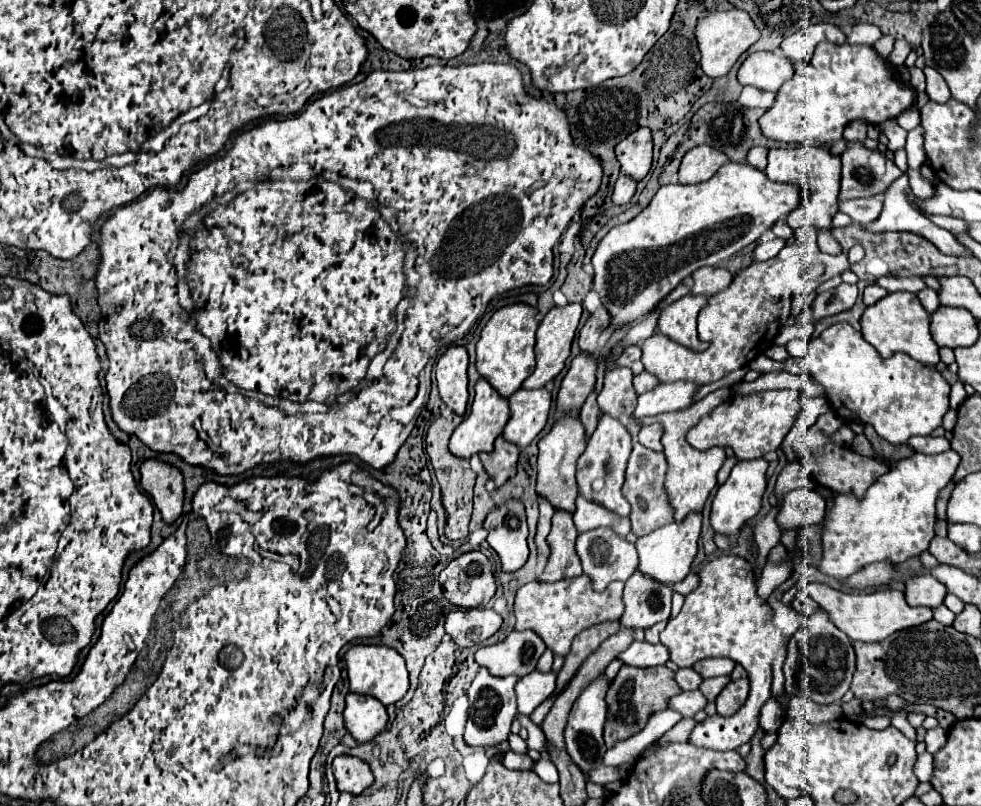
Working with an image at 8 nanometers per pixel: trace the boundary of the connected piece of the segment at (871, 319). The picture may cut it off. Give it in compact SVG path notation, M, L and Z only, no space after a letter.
M892 292L888 296L884 296L882 300L878 300L876 304L868 306L860 318L860 324L862 324L864 338L884 358L890 358L894 352L904 352L922 364L936 366L940 362L940 356L938 356L938 344L932 340L932 334L928 328L930 326L928 318L930 318L930 314L924 310L924 306L920 304L916 294Z

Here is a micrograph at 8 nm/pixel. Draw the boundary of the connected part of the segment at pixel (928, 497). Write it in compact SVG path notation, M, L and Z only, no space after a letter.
M946 450L936 456L916 452L914 456L896 462L888 474L880 476L862 500L838 494L834 508L826 514L822 532L824 556L818 562L818 570L842 580L870 562L892 560L900 564L924 552L934 538L934 504L938 492L950 482L958 464L960 454L956 450Z

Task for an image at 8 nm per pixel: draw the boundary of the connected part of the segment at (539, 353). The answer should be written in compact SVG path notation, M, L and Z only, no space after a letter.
M566 304L562 308L554 306L542 320L542 324L538 326L536 332L536 368L534 372L522 382L522 388L544 388L546 382L550 382L554 376L558 376L564 368L564 362L570 356L570 346L574 340L574 332L578 328L580 322L580 314L582 314L582 306L580 304Z

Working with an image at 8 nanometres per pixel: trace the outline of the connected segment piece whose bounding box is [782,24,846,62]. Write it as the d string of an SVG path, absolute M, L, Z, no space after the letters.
M812 24L788 36L782 42L782 50L792 62L808 62L814 56L816 46L824 40L834 44L844 44L846 34L836 24Z

